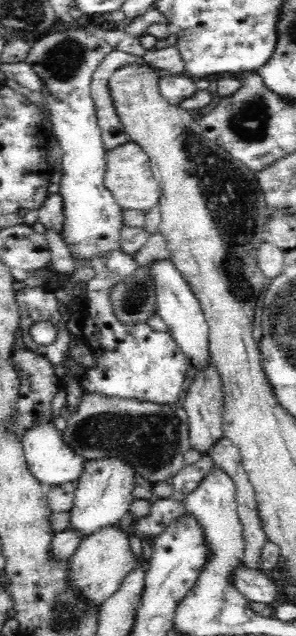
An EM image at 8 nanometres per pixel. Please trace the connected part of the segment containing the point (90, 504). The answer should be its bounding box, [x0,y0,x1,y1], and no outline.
[69,457,136,537]

